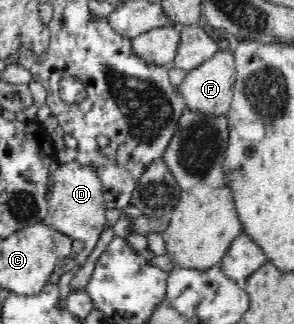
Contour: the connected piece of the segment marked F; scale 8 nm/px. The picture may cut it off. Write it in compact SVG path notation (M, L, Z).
M218 50L202 65L186 73L180 95L184 99L185 108L209 114L227 114L233 100L233 85L236 78L236 68L233 53Z

